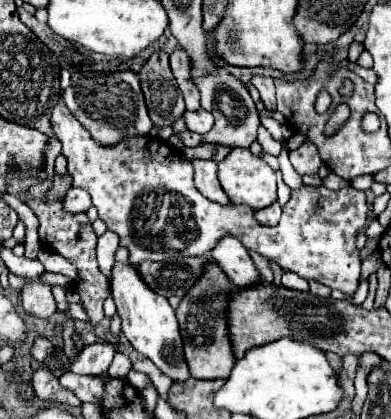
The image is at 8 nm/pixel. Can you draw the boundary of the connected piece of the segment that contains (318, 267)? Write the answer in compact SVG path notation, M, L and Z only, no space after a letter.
M62 101L52 111L52 131L62 143L62 155L68 159L68 171L74 177L74 187L86 189L92 203L98 209L98 217L108 225L110 231L120 235L120 245L130 251L130 263L140 265L142 261L166 261L166 257L180 255L202 255L214 247L214 241L224 233L238 237L246 249L252 249L268 259L274 259L282 269L294 271L304 279L316 279L332 289L340 289L348 299L354 295L360 283L360 257L356 249L356 235L368 223L368 203L366 193L354 189L352 185L338 191L326 189L324 185L302 185L292 191L290 201L282 207L282 219L278 225L260 225L252 209L246 205L222 205L204 197L194 185L194 171L188 159L184 159L172 145L150 135L136 135L118 141L116 145L100 145L92 135L78 125L78 119L62 105Z

